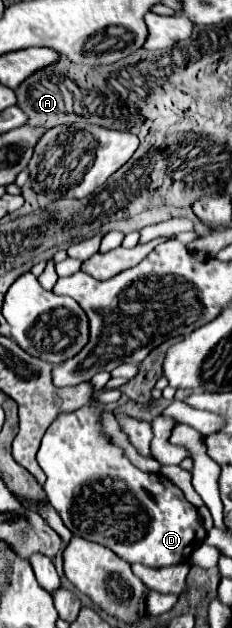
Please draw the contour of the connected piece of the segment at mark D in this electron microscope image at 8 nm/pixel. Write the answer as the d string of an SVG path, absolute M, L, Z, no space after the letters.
M85 405L71 413L61 413L43 437L37 461L47 475L43 485L47 499L61 515L65 527L73 535L109 547L129 563L143 563L147 567L177 565L187 561L193 549L197 549L207 537L197 509L185 499L177 485L173 485L163 475L147 475L139 471L127 459L127 455L123 455L123 451L119 451L119 447L107 439L107 433L101 429L101 409L95 405Z

